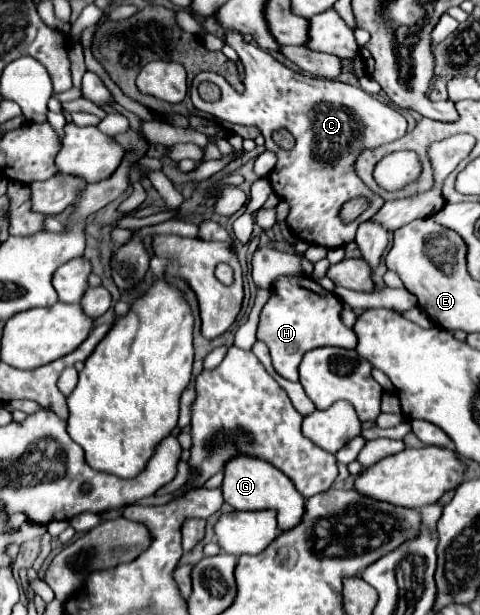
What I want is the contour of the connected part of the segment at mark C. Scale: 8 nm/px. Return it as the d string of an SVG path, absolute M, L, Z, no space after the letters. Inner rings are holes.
M227 31L225 43L233 47L243 61L245 91L237 93L217 73L201 72L193 79L189 91L193 105L219 121L255 125L265 137L265 147L269 151L275 151L279 157L275 169L269 173L269 183L273 191L291 207L287 217L289 231L309 245L321 245L327 249L345 247L355 239L357 225L371 219L385 203L355 175L353 161L365 147L377 147L403 137L407 131L405 117L397 109L377 101L363 89L351 87L341 81L303 75L285 67L265 49L247 43L237 31ZM201 81L217 83L221 87L221 99L215 103L203 101L197 93L197 85ZM281 127L289 129L295 137L295 147L291 151L281 149L271 139L273 131ZM355 195L367 195L371 199L371 207L361 215L359 221L343 223L339 219L339 209Z

